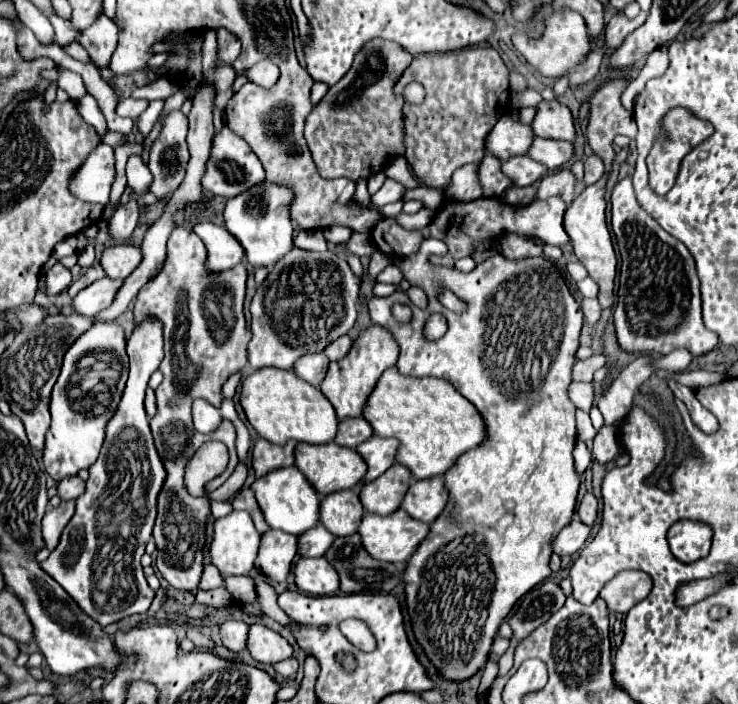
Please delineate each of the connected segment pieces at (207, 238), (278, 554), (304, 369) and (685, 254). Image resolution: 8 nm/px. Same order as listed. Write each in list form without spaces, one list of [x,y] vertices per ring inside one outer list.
[[[196,222],[192,224],[192,232],[202,238],[208,250],[208,270],[220,272],[226,268],[234,268],[234,264],[244,260],[242,244],[226,228],[216,226],[212,222]]]
[[[268,530],[260,538],[256,570],[274,582],[284,582],[290,574],[290,564],[296,554],[296,536],[282,530]]]
[[[316,352],[316,354],[304,354],[296,364],[294,364],[294,372],[306,380],[312,386],[320,386],[320,382],[324,380],[328,368],[328,360],[324,354]]]
[[[632,178],[620,180],[612,190],[612,230],[622,258],[618,304],[614,308],[618,346],[624,352],[647,352],[654,358],[678,348],[686,348],[692,356],[710,352],[718,344],[718,336],[702,324],[700,282],[694,258],[680,240],[642,212],[634,196]]]

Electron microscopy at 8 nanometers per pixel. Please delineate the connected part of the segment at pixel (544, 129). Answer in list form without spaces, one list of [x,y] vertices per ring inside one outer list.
[[[542,100],[536,106],[536,116],[532,120],[532,130],[536,136],[542,138],[556,138],[556,140],[574,140],[574,120],[570,110],[560,104],[558,100]]]

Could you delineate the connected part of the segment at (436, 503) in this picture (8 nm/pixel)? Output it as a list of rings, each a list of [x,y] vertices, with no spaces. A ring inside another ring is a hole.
[[[432,476],[426,480],[412,482],[400,508],[406,510],[414,520],[432,524],[436,516],[444,510],[448,502],[448,492],[444,488],[442,476]]]

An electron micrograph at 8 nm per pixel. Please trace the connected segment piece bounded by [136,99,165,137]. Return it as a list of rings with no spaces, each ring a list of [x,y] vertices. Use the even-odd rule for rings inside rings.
[[[157,99],[149,102],[146,110],[139,116],[136,123],[139,132],[146,137],[154,127],[162,109],[164,107],[165,100]]]

